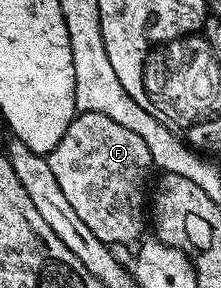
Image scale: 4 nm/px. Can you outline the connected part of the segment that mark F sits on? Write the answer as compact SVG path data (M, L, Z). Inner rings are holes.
M77 112L66 135L62 135L58 147L47 158L70 207L105 245L123 247L130 239L145 236L146 202L154 166L150 147L134 131L106 115Z

